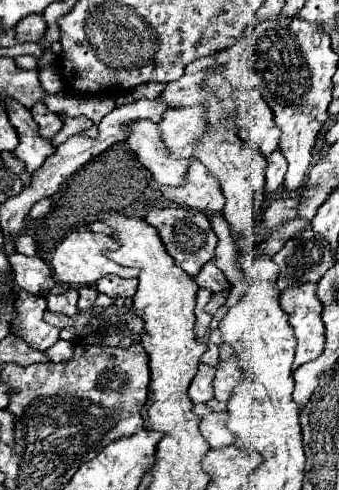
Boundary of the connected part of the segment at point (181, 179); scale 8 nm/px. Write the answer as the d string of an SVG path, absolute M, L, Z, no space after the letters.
M138 120L132 124L132 132L126 140L130 148L138 154L140 164L144 164L150 172L152 178L162 184L162 186L182 186L186 184L186 172L192 164L192 158L184 160L174 160L170 152L166 150L166 144L160 136L160 130L154 122L148 120Z

